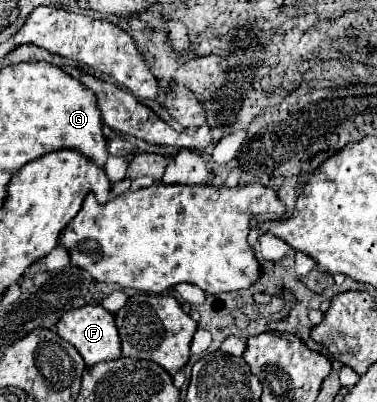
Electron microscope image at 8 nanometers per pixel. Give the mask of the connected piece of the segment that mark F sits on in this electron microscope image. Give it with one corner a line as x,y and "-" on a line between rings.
85,305
81,309
75,309
75,311
67,311
59,323
57,323
57,333
61,339
69,341
83,357
83,361
91,367
91,365
97,365
101,361
111,361
111,359
117,359
121,357
121,339
119,339
119,333
117,333
117,327
115,327
115,317
103,309
101,305

